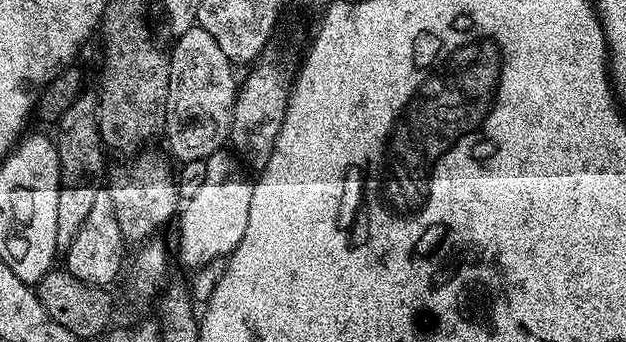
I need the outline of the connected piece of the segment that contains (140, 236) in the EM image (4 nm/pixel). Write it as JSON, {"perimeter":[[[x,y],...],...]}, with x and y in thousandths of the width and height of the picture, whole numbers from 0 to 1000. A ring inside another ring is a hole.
{"perimeter":[[[222,450],[208,471],[209,494],[196,503],[184,529],[176,529],[174,558],[181,579],[181,602],[187,614],[187,649],[193,649],[193,684],[198,705],[233,705],[246,693],[252,667],[281,640],[289,608],[289,576],[281,518],[267,494],[260,468],[246,468],[241,456]]]}

